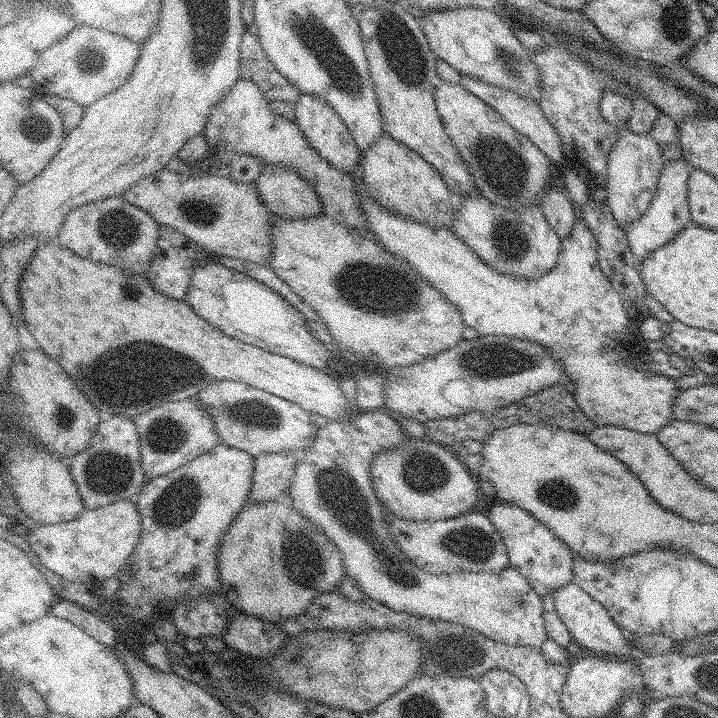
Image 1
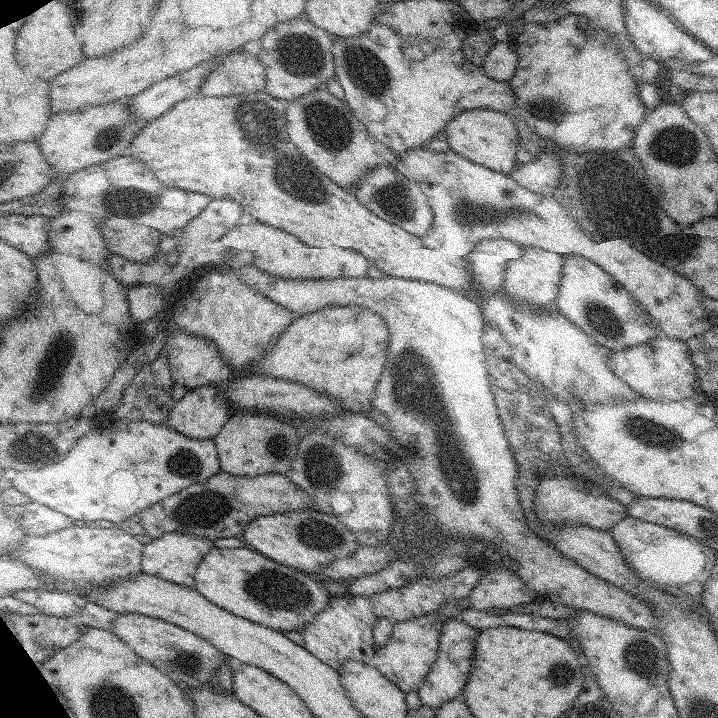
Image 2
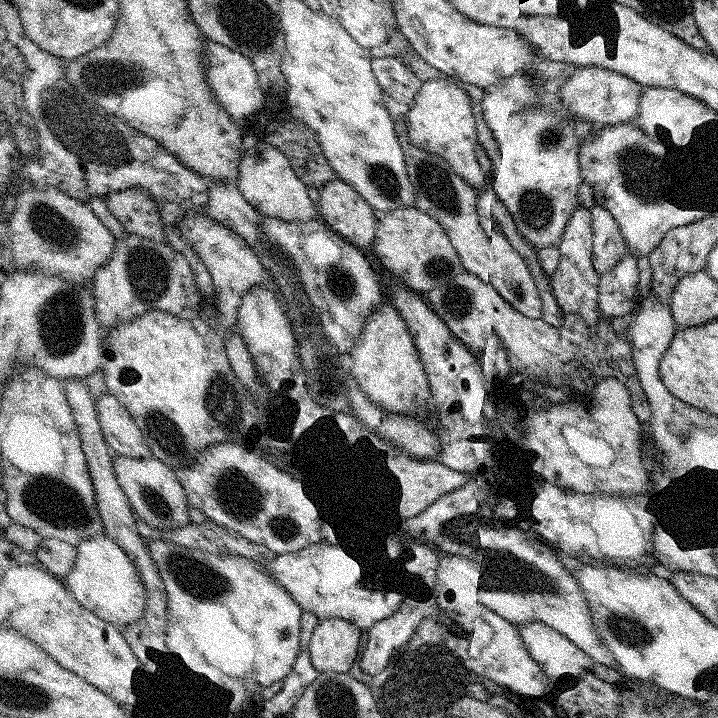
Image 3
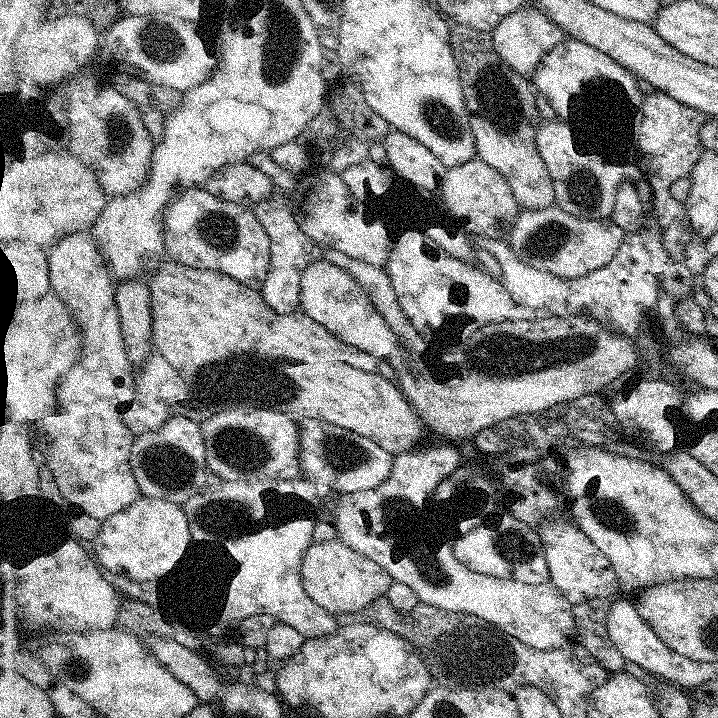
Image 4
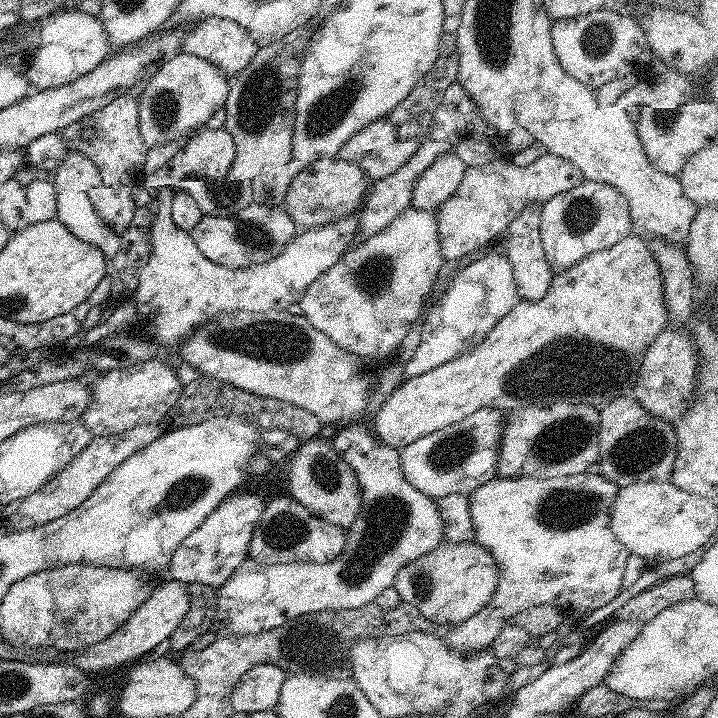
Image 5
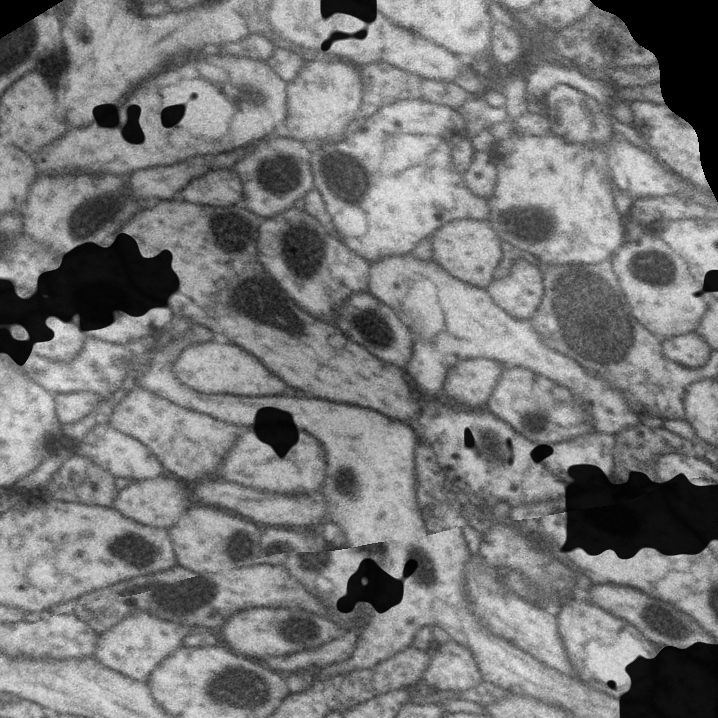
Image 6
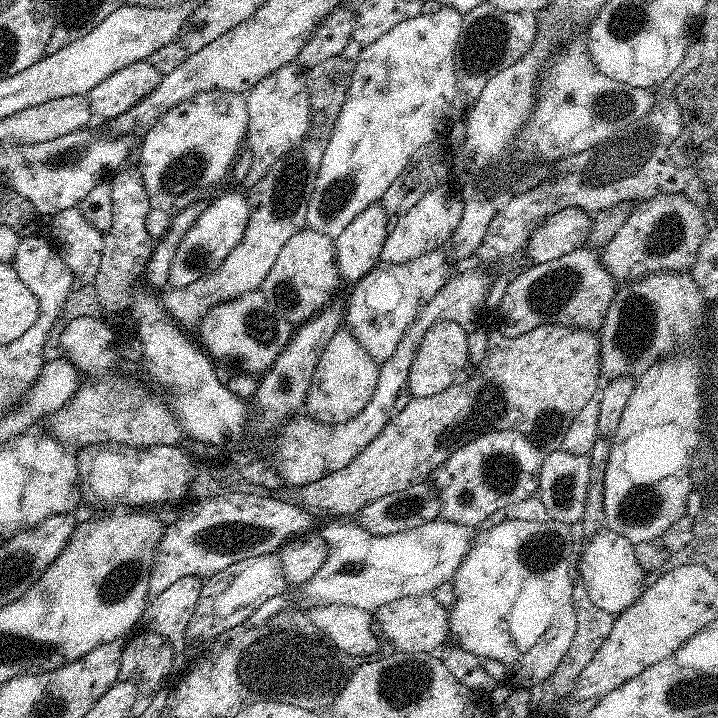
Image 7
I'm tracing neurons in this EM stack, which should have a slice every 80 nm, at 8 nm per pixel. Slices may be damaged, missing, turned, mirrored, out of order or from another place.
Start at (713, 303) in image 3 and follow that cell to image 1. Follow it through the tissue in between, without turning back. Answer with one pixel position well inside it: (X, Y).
(706, 202)

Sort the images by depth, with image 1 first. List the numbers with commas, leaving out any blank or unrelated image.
1, 5, 4, 2, 6, 7, 3

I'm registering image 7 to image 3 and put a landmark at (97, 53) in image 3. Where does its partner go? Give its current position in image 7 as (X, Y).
(614, 80)

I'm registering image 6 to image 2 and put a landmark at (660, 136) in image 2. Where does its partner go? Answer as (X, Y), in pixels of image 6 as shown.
(634, 258)

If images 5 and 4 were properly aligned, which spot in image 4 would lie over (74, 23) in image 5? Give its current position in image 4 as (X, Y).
(702, 7)

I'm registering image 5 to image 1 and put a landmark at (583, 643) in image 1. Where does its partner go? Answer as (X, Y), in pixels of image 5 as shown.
(156, 641)

